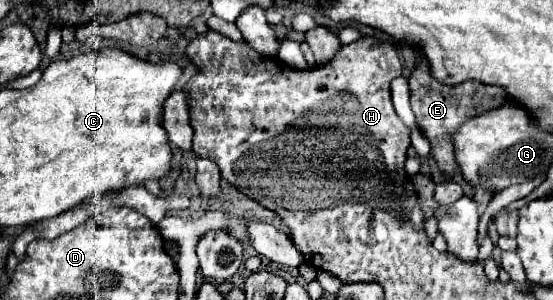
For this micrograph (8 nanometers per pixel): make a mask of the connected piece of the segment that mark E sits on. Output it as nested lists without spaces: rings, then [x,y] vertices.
[[[416,54],[416,68],[410,76],[410,102],[412,102],[412,110],[416,116],[416,124],[422,130],[422,134],[426,134],[430,148],[432,148],[430,152],[434,160],[438,162],[440,170],[454,172],[458,170],[458,166],[454,160],[454,150],[452,150],[452,140],[450,140],[452,130],[456,130],[456,126],[464,124],[468,118],[484,110],[492,110],[500,106],[502,102],[506,102],[506,94],[502,88],[486,86],[486,84],[472,82],[472,80],[462,82],[460,86],[442,86],[440,82],[436,82],[436,78],[432,78],[426,60],[420,54]]]

